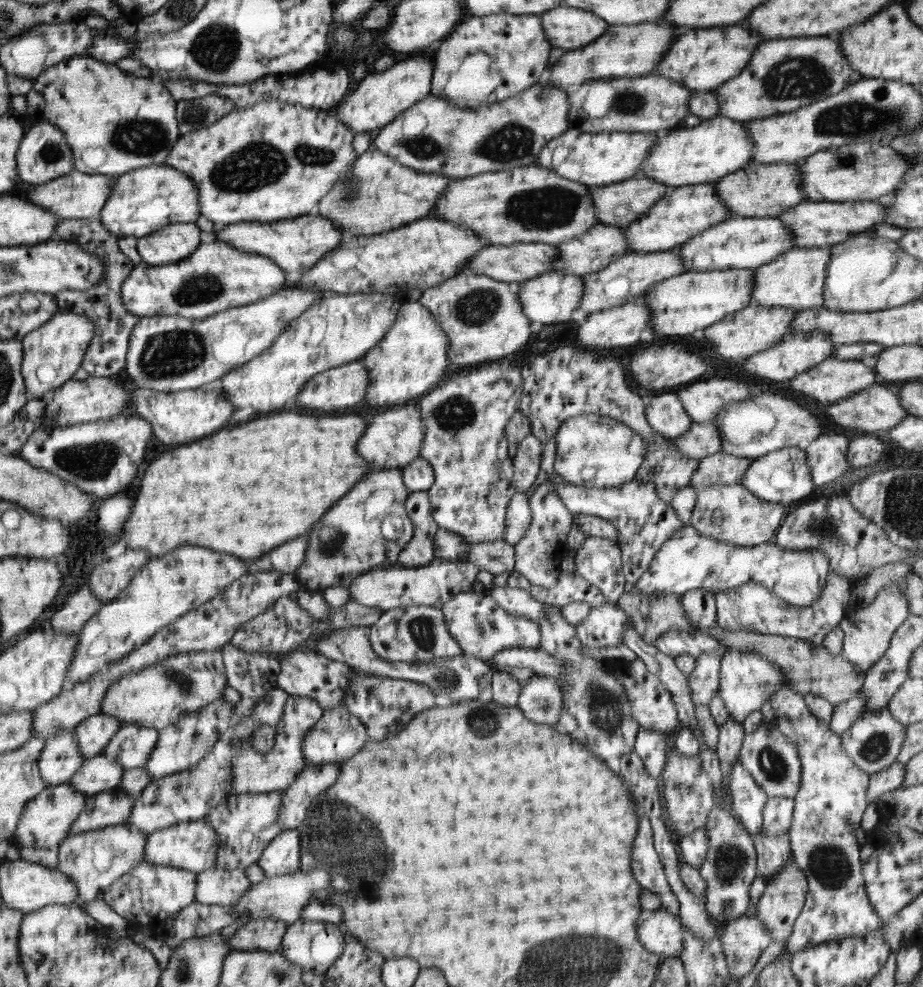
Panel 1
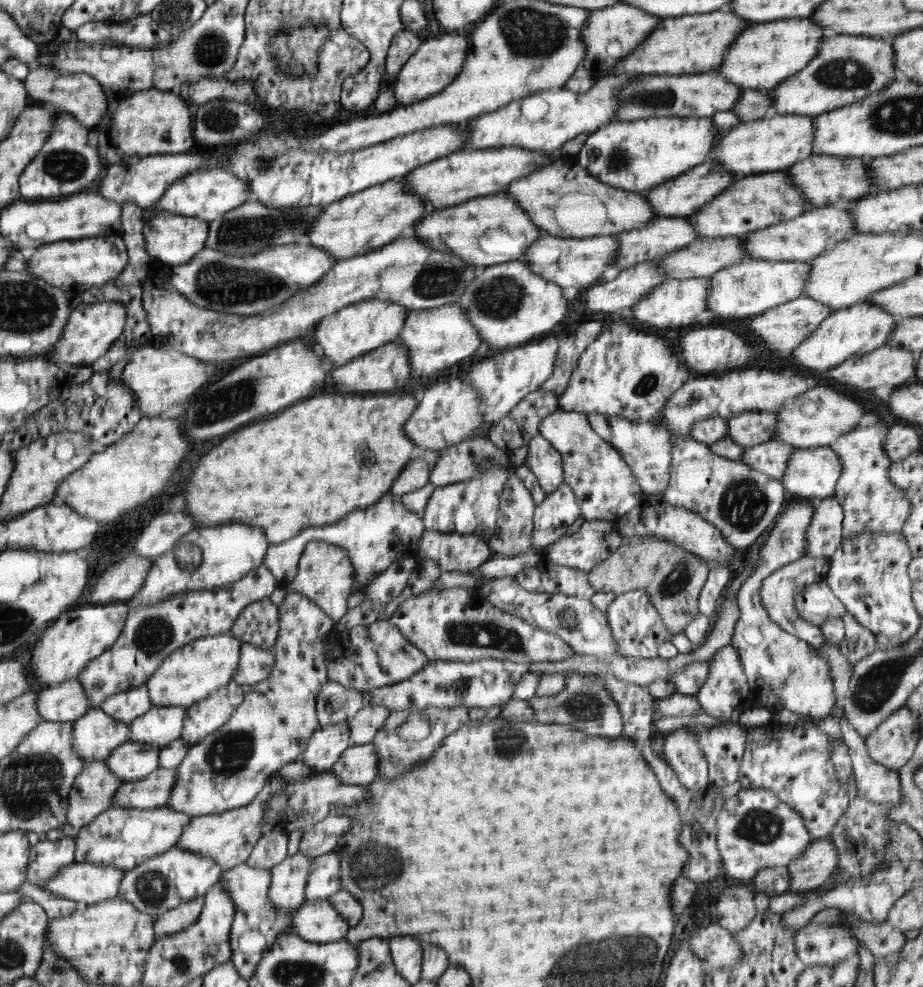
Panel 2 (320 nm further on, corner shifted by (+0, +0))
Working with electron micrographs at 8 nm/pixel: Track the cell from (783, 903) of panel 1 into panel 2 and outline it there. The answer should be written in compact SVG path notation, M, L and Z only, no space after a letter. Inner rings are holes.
M829 839L812 840L806 851L788 866L790 893L803 895L824 886L836 871L838 850Z

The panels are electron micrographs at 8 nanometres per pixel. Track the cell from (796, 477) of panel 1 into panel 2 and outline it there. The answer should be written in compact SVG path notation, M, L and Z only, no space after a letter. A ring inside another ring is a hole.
M830 446L797 449L790 457L781 484L790 498L823 499L835 494L842 461Z

